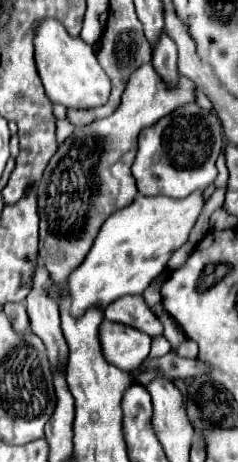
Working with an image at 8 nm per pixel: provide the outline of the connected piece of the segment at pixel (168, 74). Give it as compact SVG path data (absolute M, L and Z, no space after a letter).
M163 34L163 42L153 50L153 66L165 84L175 88L179 84L179 68L177 68L177 46Z

